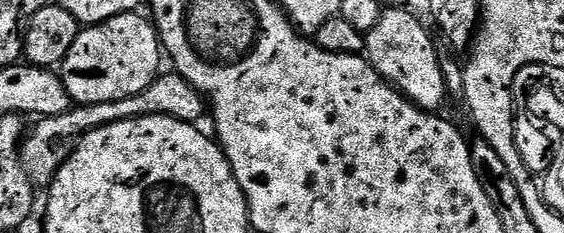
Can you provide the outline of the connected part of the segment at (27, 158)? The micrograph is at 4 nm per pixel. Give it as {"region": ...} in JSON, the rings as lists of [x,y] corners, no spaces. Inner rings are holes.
{"region":[[[175,72],[163,73],[142,94],[130,98],[115,100],[110,103],[77,105],[62,115],[43,117],[21,141],[20,163],[24,172],[32,180],[35,187],[48,187],[66,158],[76,149],[77,143],[87,132],[92,132],[102,125],[112,125],[116,121],[126,121],[130,118],[146,116],[178,117],[180,121],[197,123],[199,116],[206,112],[206,104],[201,93],[190,86],[185,79]]]}

